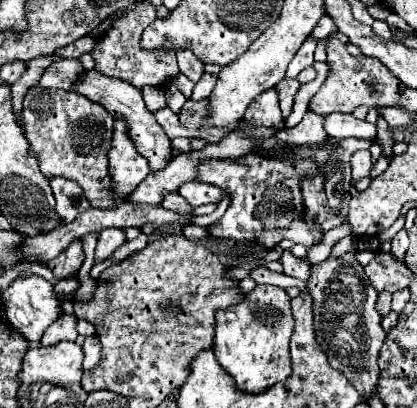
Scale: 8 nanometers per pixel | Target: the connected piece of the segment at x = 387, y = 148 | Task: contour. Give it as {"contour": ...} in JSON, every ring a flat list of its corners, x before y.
{"contour":[[375,107,377,109,377,113,379,113,379,119,377,119,377,139,375,139,375,143,379,143,381,145,381,153,387,157,387,161,391,161,393,159,393,145,395,145,395,141,393,141,393,129,389,127,389,123,383,119,383,115,381,115,381,111,383,111,383,107]]}

